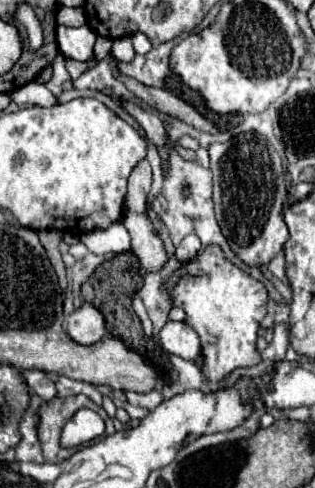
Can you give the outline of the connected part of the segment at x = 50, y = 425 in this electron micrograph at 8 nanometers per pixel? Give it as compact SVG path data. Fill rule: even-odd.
M74 395L74 397L54 397L52 401L42 403L40 411L38 411L38 439L42 443L42 451L44 451L44 459L50 463L60 463L64 459L68 459L74 449L62 449L60 447L60 433L62 427L66 423L66 419L70 419L70 415L74 415L76 409L82 407L90 407L96 413L102 413L102 417L106 419L106 433L104 435L112 435L116 429L112 425L112 419L106 415L106 411L92 403L88 397L84 395Z

